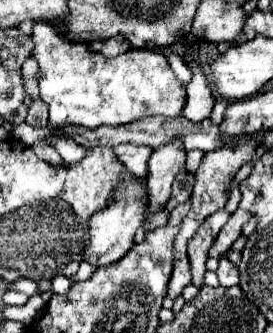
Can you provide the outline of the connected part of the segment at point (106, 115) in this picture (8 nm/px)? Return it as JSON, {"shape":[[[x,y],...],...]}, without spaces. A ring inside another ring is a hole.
{"shape":[[[35,22],[31,40],[35,44],[33,58],[37,58],[43,72],[43,78],[39,80],[41,100],[49,104],[51,126],[119,126],[155,114],[177,118],[185,108],[185,88],[175,78],[161,52],[129,50],[115,58],[105,58],[91,52],[85,42],[67,42],[49,22]]]}

